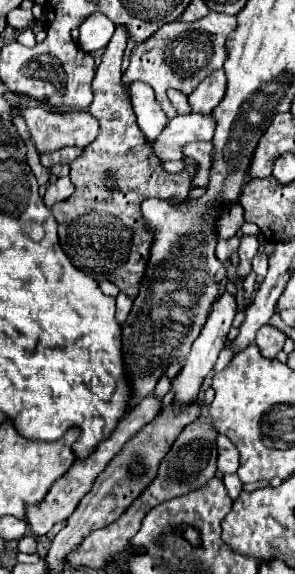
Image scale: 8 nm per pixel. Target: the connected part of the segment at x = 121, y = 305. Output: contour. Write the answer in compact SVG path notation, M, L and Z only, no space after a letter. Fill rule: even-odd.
M120 292L118 296L116 296L116 320L118 322L124 322L126 318L128 318L128 314L130 314L130 310L132 310L132 300L124 294L124 292Z

